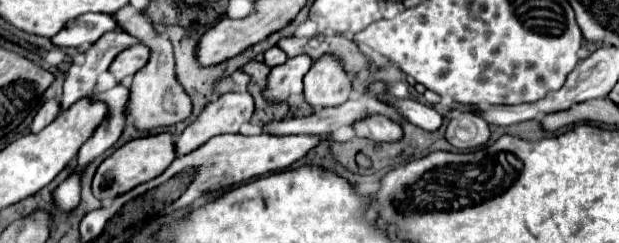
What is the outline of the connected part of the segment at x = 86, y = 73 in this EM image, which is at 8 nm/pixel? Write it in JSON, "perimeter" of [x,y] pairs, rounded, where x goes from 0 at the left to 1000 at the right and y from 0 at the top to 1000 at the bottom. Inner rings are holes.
{"perimeter":[[[176,128],[160,152],[137,218],[131,259],[118,259],[108,292],[105,350],[102,350],[102,399],[99,399],[99,449],[111,449],[118,424],[124,424],[134,399],[147,399],[157,317],[176,284],[179,251],[208,185],[218,185],[218,152],[205,152],[199,128]]]}

